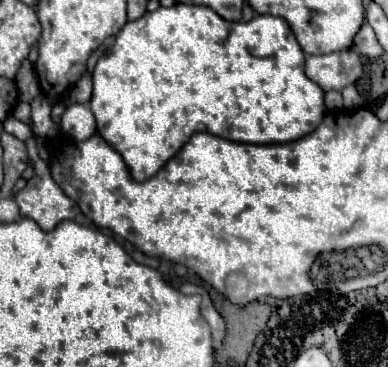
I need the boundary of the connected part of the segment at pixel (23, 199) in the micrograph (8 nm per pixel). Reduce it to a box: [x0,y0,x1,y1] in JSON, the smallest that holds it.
[16,137,80,231]

